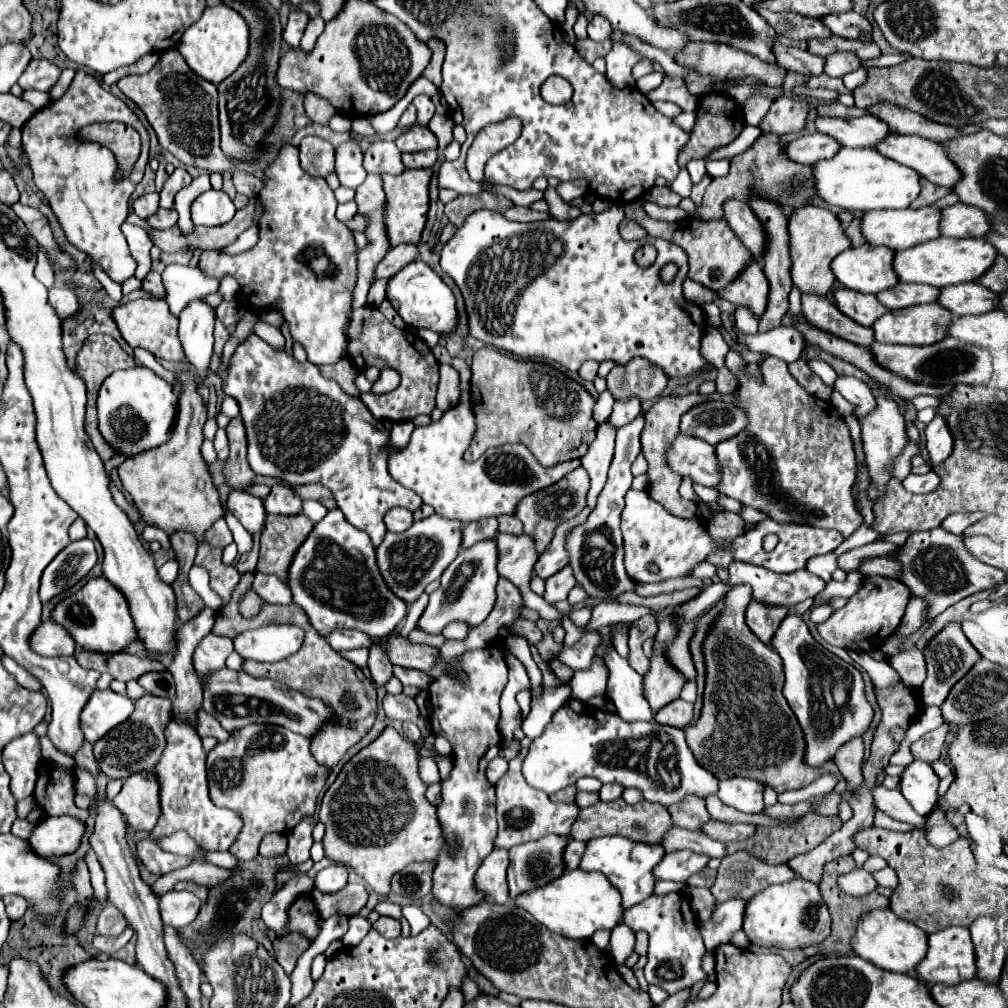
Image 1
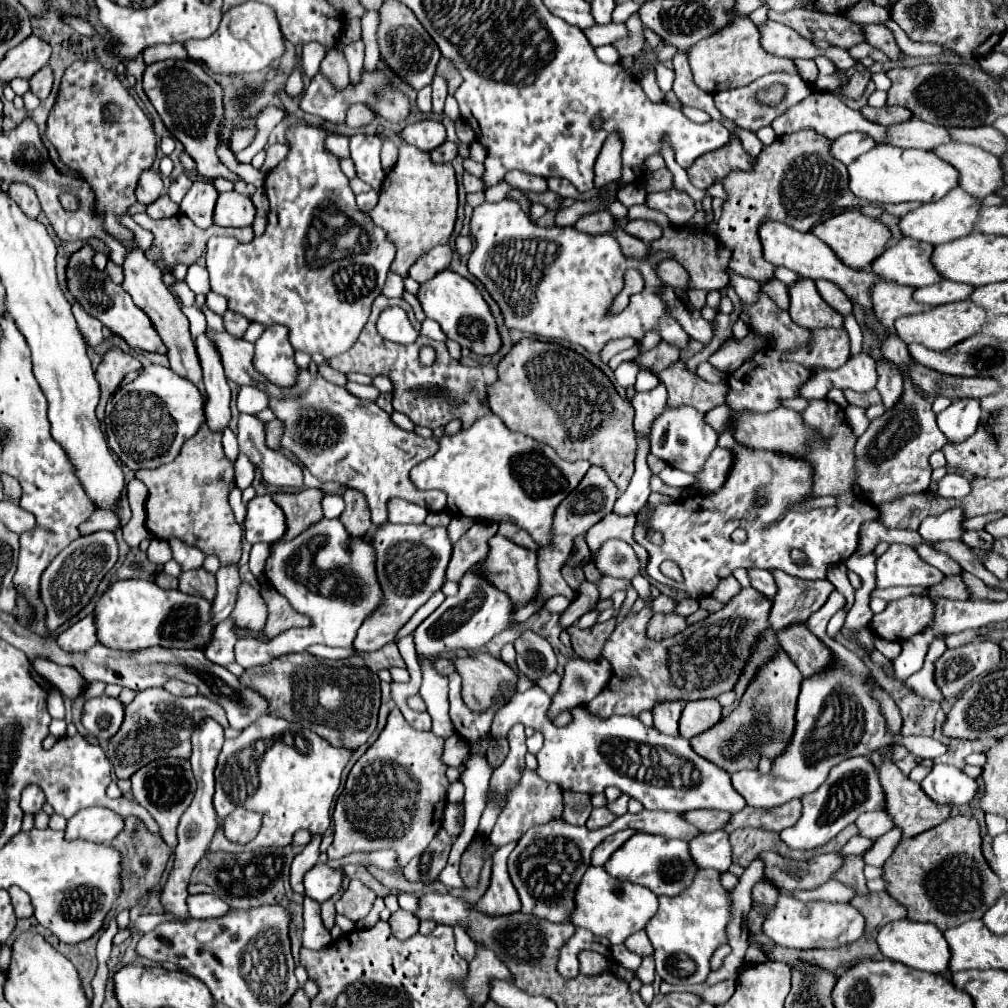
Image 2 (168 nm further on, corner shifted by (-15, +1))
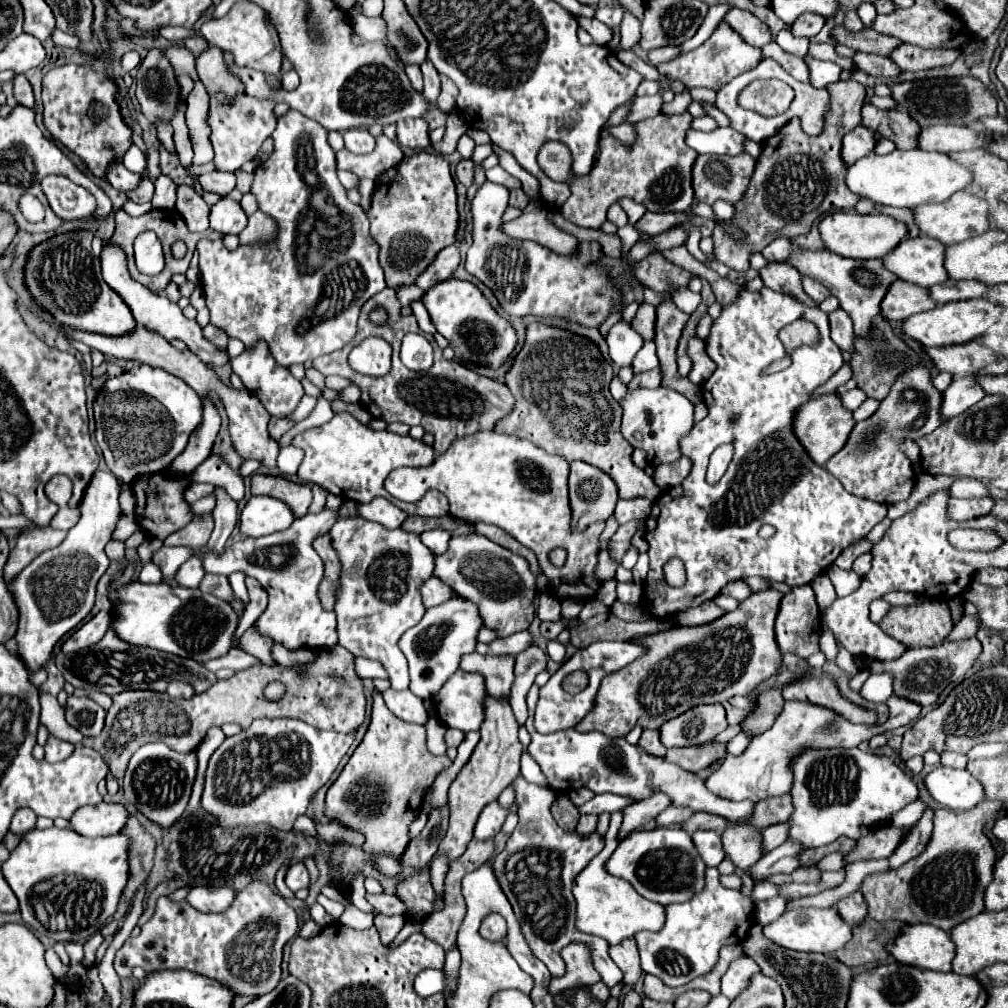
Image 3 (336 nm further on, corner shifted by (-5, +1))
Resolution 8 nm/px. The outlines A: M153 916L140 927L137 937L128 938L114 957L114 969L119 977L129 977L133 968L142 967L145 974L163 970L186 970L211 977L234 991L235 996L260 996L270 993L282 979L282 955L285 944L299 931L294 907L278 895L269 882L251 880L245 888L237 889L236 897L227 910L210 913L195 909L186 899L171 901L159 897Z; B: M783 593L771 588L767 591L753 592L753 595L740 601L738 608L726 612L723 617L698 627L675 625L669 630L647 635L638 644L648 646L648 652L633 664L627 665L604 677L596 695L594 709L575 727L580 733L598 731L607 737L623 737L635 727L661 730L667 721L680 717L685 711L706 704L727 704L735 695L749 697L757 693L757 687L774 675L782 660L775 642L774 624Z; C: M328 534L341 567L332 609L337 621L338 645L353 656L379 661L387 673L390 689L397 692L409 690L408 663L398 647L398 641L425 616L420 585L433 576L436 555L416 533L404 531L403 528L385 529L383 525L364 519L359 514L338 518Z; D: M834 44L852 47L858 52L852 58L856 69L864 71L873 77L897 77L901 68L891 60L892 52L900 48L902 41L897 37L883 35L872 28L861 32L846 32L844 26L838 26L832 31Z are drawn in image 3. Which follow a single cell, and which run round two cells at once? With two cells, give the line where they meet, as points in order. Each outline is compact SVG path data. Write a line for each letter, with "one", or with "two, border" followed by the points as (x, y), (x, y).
A: one
B: one
C: one
D: two, border (858, 52), (873, 52), (889, 56)

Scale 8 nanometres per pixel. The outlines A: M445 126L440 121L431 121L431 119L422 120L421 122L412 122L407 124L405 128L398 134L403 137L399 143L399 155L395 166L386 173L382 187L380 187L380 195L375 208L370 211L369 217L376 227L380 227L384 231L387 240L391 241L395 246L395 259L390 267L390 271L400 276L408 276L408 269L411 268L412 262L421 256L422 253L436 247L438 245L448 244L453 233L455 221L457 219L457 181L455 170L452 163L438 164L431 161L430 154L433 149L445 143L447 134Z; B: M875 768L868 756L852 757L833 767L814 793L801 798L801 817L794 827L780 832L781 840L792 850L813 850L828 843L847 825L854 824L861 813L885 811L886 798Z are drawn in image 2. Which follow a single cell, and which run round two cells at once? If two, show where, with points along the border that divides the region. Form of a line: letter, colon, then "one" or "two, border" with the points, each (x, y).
A: two, border (402, 142), (408, 142), (421, 150), (429, 151)
B: one

